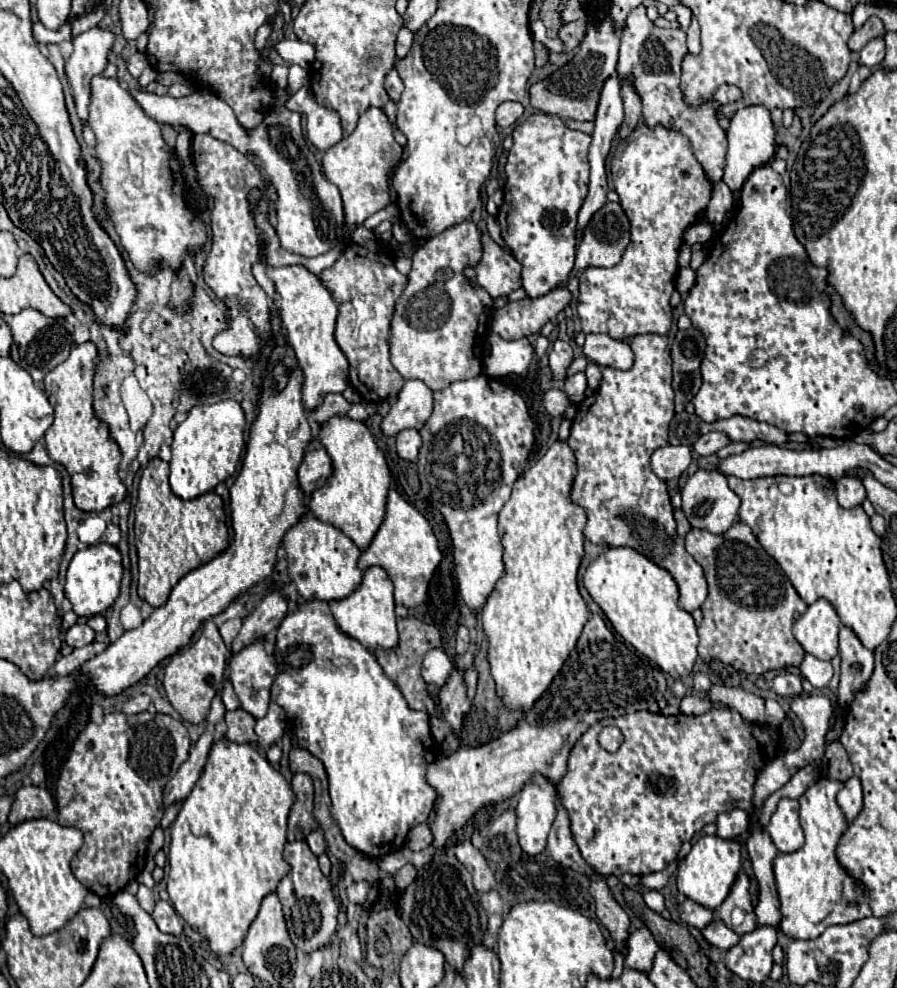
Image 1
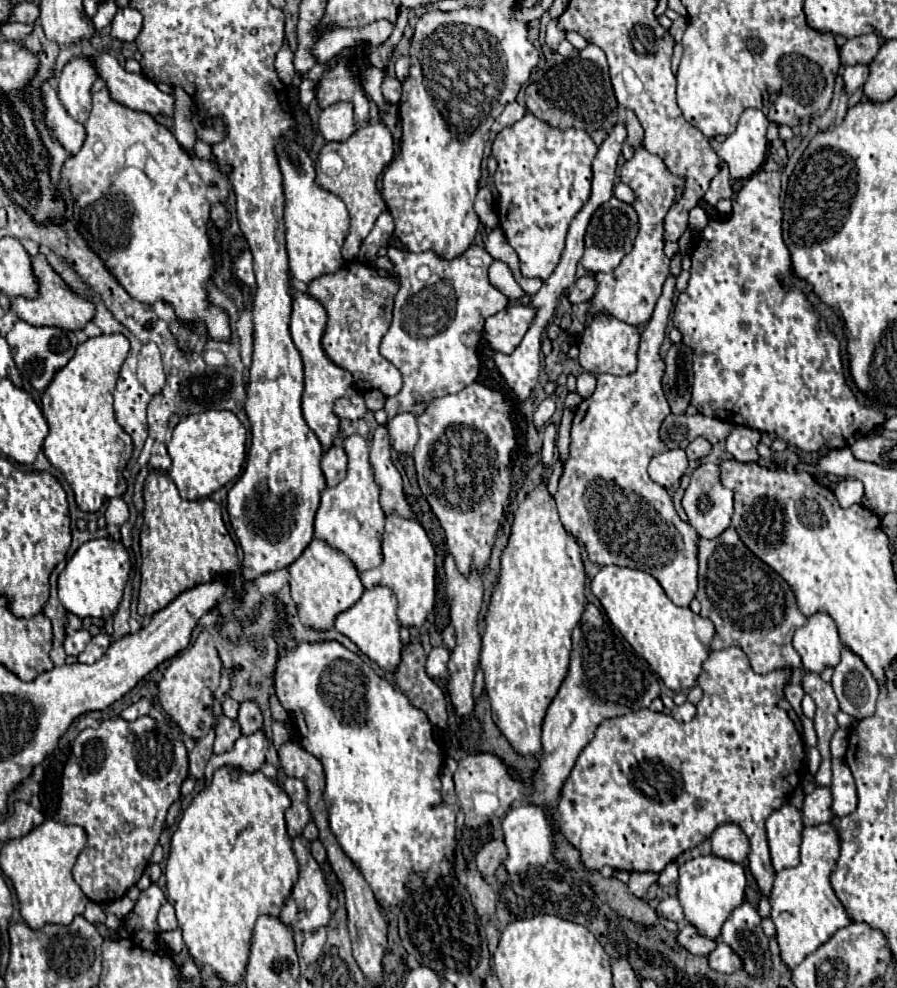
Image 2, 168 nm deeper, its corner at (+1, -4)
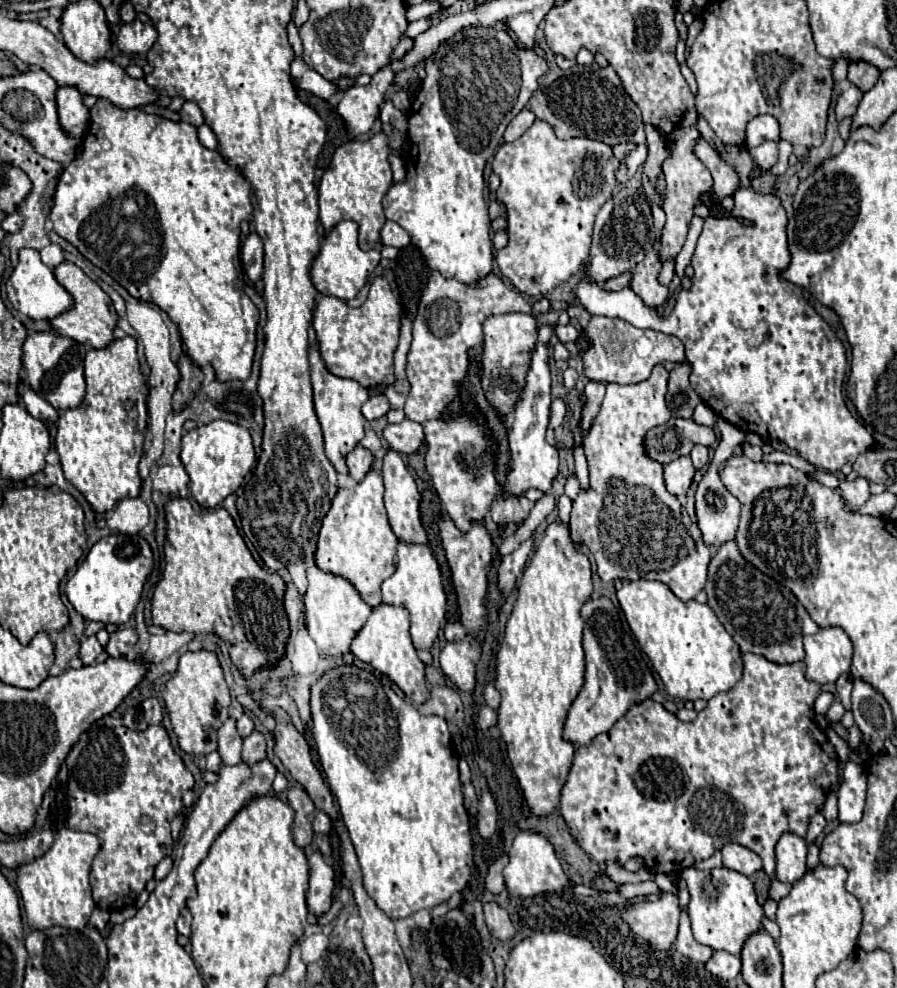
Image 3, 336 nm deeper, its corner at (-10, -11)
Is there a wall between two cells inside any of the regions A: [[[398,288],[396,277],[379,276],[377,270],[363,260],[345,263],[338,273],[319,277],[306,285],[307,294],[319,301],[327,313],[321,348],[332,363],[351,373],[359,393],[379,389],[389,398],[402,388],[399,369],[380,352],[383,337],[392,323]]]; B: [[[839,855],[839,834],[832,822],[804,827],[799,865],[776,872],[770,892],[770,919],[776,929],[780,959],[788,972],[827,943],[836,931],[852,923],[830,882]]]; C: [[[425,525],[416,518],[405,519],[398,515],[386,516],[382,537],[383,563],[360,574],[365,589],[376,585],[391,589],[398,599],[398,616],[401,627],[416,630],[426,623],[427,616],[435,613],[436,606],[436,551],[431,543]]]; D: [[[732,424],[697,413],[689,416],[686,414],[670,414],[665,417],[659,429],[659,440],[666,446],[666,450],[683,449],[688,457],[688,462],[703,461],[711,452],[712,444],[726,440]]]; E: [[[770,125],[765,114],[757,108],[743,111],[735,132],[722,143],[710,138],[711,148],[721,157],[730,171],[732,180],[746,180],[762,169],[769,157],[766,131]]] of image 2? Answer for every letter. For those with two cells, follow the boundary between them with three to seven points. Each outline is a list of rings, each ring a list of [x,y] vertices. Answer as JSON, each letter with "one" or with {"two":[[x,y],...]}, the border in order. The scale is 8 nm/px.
{"A":"one","B":"one","C":"one","D":{"two":[[712,443],[703,436],[697,436],[684,450]]},"E":"one"}

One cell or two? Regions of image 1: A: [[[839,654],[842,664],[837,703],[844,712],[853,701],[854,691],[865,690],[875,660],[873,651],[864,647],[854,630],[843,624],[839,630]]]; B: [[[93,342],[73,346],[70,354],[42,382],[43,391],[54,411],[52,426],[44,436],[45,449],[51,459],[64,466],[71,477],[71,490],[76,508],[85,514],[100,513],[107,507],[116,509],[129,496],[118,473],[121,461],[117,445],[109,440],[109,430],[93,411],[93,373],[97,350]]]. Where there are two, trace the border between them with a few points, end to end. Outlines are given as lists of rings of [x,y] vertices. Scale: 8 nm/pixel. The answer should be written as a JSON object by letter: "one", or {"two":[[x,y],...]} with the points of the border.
{"A":"one","B":"one"}

